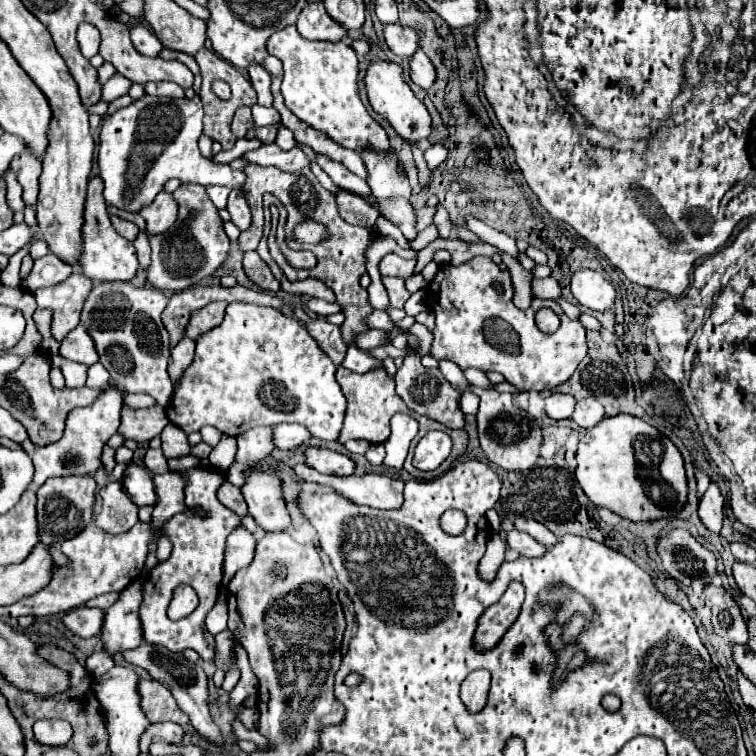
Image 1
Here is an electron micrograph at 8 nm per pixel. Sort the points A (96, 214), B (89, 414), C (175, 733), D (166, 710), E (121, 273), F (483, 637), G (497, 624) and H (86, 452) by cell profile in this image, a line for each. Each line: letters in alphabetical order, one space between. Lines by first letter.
A E
B H
C
D
F G

